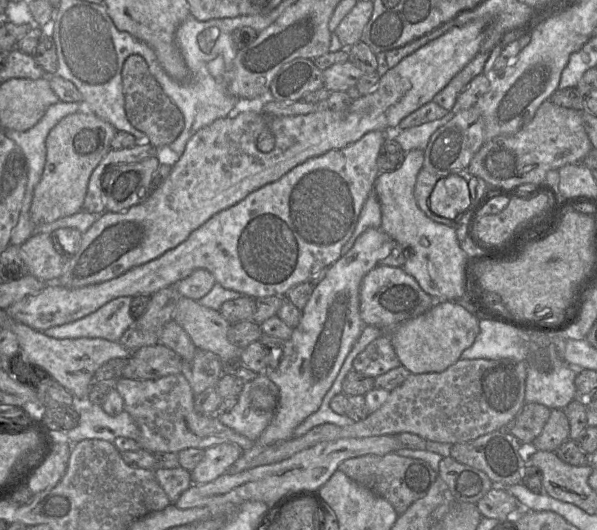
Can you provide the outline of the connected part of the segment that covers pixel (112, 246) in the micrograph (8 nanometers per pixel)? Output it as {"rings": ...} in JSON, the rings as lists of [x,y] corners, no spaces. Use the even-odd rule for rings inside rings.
{"rings":[[[479,18],[461,27],[452,28],[403,58],[380,77],[372,92],[353,100],[345,110],[322,108],[316,112],[295,116],[267,116],[258,106],[249,106],[236,112],[231,111],[227,117],[217,119],[198,130],[187,141],[184,152],[171,168],[168,177],[159,187],[152,190],[147,201],[123,212],[106,211],[99,215],[96,222],[82,234],[79,250],[66,261],[66,267],[55,283],[66,288],[79,288],[114,279],[131,268],[156,259],[177,247],[214,215],[237,204],[261,187],[279,180],[306,160],[352,144],[370,131],[381,130],[392,136],[391,130],[397,129],[402,119],[432,101],[433,97],[479,53],[485,28],[486,21]],[[264,129],[269,129],[275,137],[274,148],[269,152],[262,152],[257,147],[258,137]]]}

